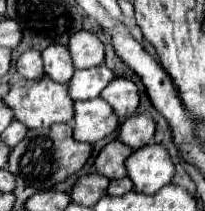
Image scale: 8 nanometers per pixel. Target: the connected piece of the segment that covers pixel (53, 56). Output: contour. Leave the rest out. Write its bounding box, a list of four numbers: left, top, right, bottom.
[43,45,75,83]

